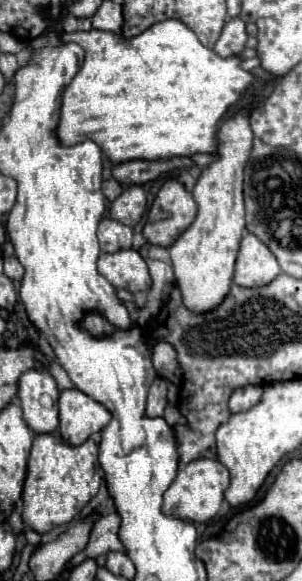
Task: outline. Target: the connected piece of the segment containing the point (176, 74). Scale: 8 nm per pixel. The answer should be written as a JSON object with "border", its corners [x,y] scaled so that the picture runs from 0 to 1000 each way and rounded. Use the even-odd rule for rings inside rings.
{"border":[[[593,33],[513,40],[440,67],[414,67],[394,57],[301,50],[288,57],[215,57],[209,71],[248,71],[268,77],[281,84],[281,108],[209,160],[189,236],[202,250],[248,250],[301,239],[374,281],[414,281],[434,274],[526,277],[566,270],[632,270],[646,263],[712,263],[725,253],[725,208],[844,143],[838,126],[798,115],[791,95],[725,98],[705,84],[659,74],[652,60]]]}

